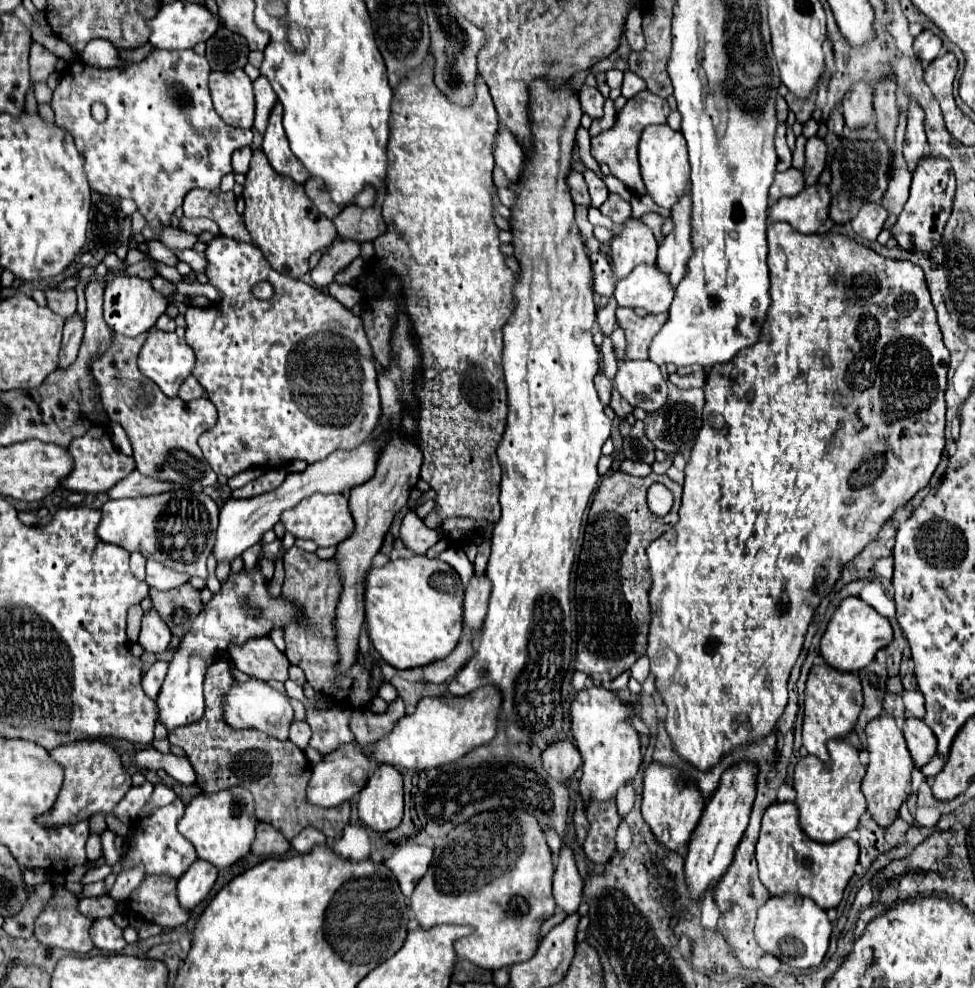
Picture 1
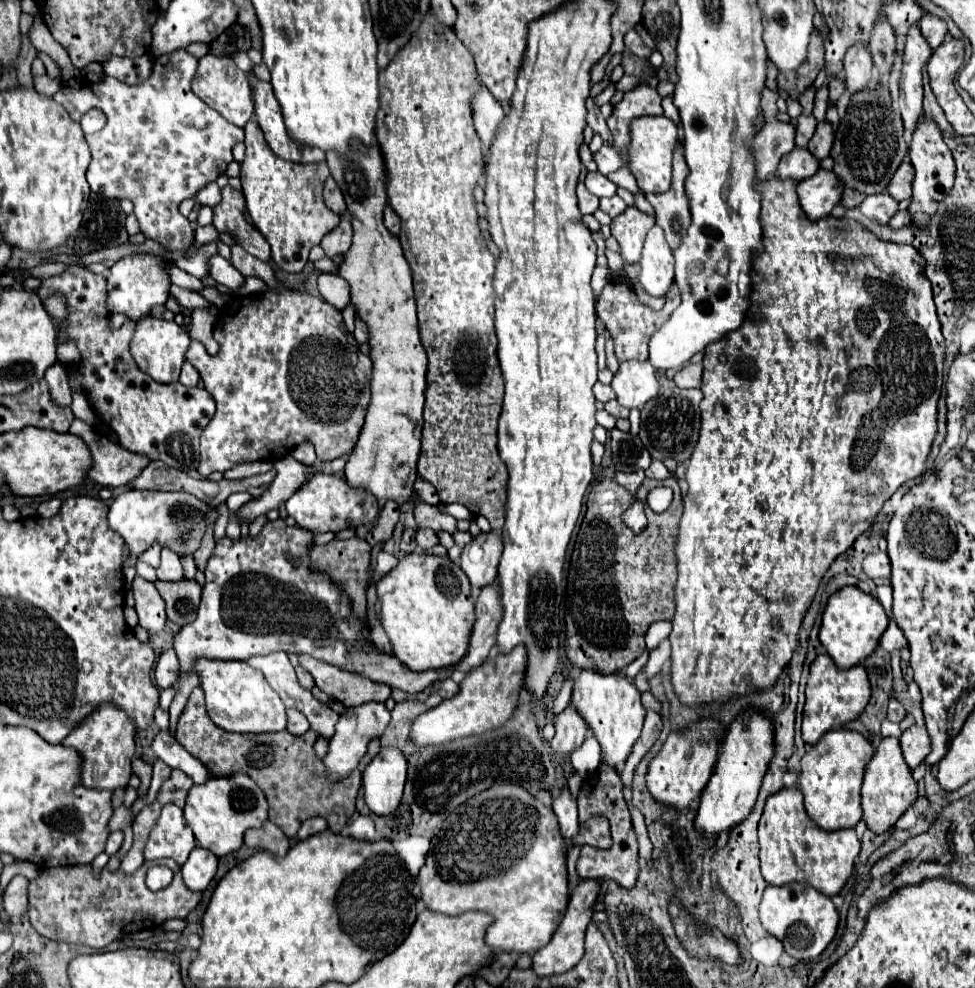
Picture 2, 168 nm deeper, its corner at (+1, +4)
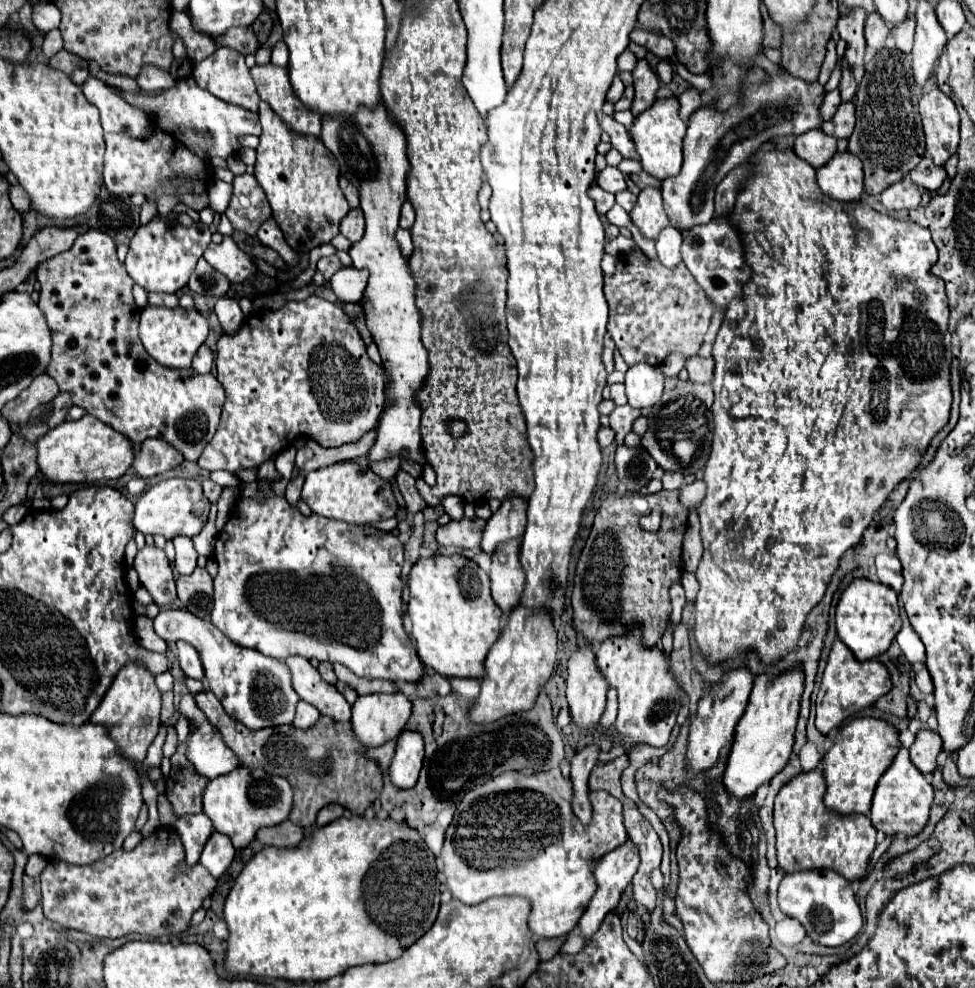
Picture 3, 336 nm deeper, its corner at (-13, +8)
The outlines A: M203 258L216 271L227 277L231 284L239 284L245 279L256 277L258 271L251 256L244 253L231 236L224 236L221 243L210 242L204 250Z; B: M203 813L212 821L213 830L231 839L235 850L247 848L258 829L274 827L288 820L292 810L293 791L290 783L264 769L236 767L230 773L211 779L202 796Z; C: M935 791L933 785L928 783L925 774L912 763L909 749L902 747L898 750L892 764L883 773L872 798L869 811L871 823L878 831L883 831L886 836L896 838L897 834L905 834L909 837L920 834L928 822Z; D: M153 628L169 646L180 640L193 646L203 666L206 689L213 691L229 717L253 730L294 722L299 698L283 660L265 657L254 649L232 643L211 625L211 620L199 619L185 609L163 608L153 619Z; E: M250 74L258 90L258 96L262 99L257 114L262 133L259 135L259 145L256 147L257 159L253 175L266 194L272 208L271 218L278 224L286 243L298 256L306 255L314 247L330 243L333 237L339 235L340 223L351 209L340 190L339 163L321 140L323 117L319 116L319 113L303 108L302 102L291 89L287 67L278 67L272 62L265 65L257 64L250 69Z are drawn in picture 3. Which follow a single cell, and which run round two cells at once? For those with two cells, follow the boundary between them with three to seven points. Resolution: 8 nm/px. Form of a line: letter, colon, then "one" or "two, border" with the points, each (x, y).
A: one
B: one
C: one
D: one
E: two, border (262, 102), (268, 106), (288, 129), (302, 135), (312, 135), (320, 138)

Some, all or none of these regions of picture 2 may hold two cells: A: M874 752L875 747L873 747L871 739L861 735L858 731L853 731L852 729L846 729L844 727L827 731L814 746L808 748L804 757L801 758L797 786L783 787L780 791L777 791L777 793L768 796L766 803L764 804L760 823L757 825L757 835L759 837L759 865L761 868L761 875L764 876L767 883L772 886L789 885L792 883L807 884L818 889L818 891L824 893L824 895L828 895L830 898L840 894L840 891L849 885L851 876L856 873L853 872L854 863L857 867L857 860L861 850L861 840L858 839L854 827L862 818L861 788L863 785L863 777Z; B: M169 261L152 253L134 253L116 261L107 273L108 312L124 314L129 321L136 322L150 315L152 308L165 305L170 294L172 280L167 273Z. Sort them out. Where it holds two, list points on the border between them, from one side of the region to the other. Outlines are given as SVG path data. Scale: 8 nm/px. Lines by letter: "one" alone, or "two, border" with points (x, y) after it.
A: two, border (797, 785), (803, 796), (807, 814), (823, 830), (848, 826), (853, 828)
B: one

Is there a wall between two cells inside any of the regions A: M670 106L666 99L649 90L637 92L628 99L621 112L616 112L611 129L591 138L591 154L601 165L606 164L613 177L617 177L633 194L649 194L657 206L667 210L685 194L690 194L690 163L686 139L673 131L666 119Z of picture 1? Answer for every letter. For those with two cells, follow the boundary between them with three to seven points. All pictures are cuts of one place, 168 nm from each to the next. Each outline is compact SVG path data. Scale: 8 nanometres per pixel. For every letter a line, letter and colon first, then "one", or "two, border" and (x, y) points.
A: two, border (665, 124), (649, 124), (640, 134), (637, 143), (637, 160), (646, 193)

